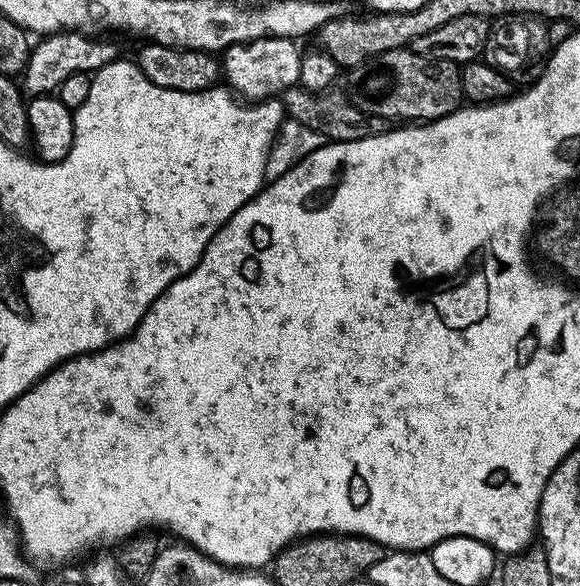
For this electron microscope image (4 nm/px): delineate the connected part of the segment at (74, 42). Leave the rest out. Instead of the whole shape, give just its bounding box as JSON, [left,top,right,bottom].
[21,30,120,96]

